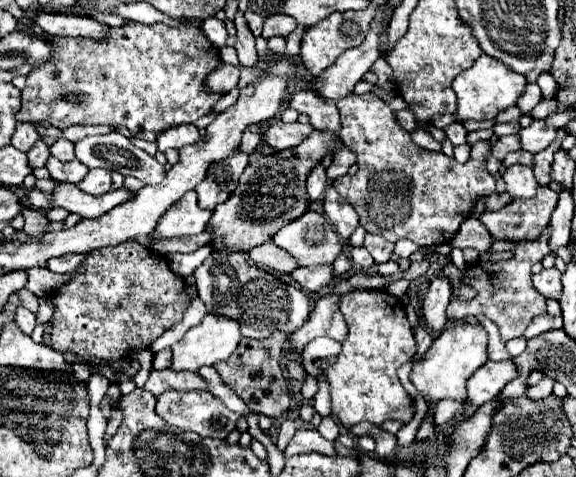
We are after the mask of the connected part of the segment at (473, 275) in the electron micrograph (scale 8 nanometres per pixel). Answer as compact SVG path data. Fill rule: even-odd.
M550 226L546 232L542 232L534 242L520 242L516 248L514 258L510 260L500 260L500 262L476 262L476 266L466 268L464 276L466 282L476 288L478 296L472 302L462 302L456 296L456 290L460 288L460 270L454 264L448 264L442 274L446 274L452 280L454 286L454 298L448 306L448 318L450 320L462 320L466 314L484 314L488 316L502 334L502 340L512 340L522 336L522 332L526 330L526 326L530 324L530 320L534 316L546 314L546 298L542 298L542 294L538 294L538 290L534 290L532 286L532 272L530 266L534 262L540 262L546 254L550 254Z

